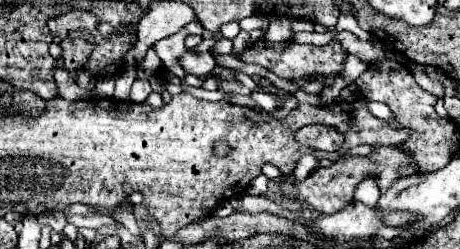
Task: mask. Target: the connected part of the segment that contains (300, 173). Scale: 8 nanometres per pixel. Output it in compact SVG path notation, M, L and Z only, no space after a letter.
M305 154L299 158L295 170L293 170L293 178L295 180L305 180L307 174L311 174L313 170L319 168L319 158L315 158L313 154Z

